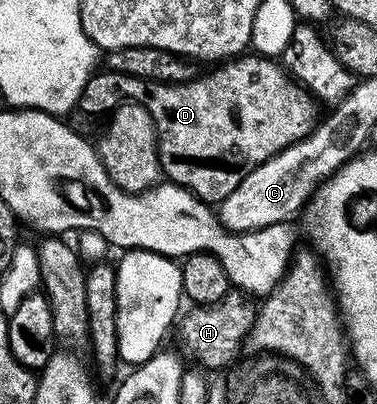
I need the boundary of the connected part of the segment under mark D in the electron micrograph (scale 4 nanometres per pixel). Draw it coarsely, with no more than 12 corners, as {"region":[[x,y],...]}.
{"region":[[248,53],[188,83],[100,69],[78,107],[142,104],[161,172],[219,205],[316,130],[318,103]]}

